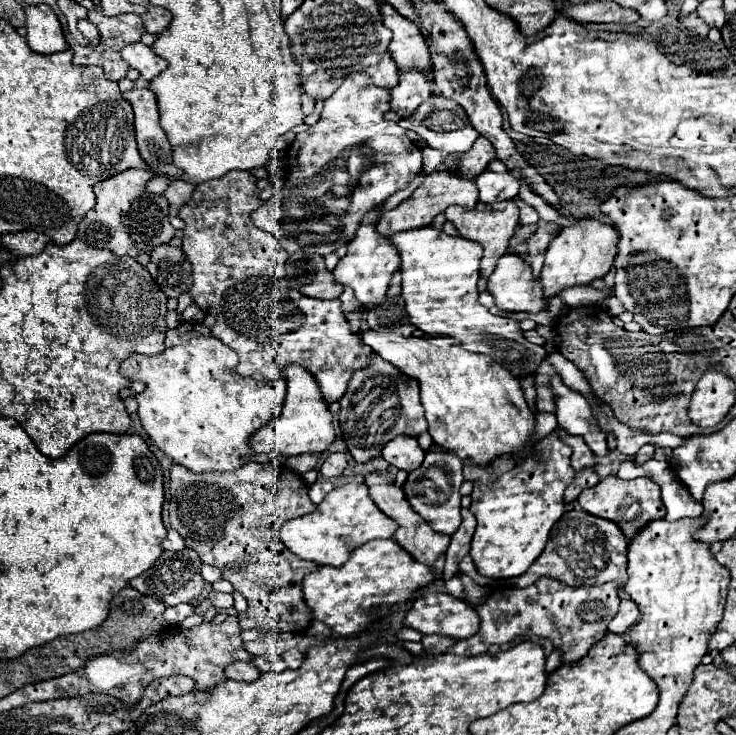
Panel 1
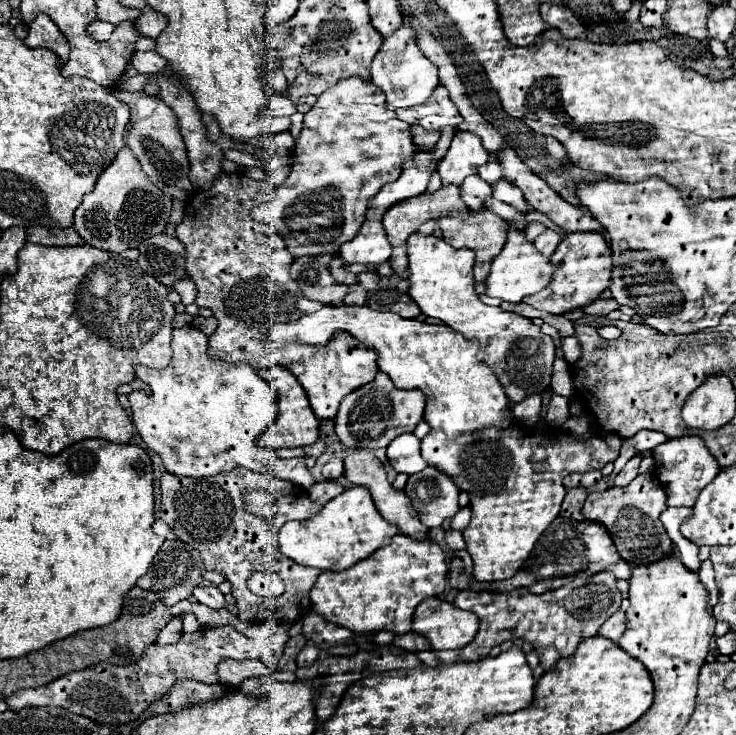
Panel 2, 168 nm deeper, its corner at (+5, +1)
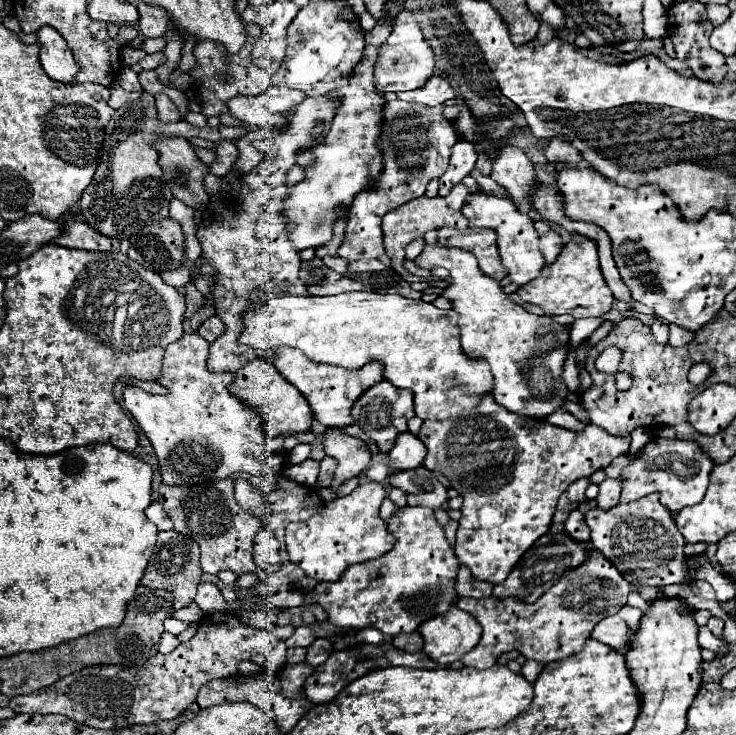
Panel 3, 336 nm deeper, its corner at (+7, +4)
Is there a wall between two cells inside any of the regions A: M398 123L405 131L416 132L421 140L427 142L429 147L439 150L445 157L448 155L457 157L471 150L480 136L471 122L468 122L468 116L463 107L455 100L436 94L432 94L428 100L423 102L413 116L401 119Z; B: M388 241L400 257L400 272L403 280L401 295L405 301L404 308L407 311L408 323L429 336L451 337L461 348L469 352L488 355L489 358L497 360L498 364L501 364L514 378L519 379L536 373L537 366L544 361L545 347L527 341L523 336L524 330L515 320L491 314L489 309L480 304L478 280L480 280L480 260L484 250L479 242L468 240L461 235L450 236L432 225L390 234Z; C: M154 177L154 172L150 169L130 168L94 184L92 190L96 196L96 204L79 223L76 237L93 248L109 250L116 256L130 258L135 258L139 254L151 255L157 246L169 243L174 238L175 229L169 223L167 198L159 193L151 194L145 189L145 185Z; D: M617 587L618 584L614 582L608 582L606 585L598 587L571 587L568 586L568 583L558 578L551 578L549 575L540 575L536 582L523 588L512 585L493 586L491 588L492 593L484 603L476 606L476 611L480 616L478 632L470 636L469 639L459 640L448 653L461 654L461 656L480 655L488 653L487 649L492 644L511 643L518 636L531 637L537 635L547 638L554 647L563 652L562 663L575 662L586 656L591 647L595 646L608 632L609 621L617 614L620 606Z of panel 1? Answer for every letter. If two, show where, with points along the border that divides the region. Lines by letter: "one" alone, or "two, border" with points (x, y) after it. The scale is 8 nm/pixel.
A: one
B: one
C: one
D: one

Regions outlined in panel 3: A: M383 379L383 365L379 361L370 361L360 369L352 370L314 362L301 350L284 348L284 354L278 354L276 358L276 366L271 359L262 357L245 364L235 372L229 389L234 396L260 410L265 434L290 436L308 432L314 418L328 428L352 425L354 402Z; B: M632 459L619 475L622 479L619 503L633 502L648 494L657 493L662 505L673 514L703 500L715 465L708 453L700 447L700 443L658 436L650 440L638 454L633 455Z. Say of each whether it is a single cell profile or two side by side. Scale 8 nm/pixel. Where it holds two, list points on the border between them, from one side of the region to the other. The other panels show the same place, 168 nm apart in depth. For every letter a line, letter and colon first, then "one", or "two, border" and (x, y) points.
A: two, border (276, 365), (276, 368), (307, 401), (313, 418)
B: one

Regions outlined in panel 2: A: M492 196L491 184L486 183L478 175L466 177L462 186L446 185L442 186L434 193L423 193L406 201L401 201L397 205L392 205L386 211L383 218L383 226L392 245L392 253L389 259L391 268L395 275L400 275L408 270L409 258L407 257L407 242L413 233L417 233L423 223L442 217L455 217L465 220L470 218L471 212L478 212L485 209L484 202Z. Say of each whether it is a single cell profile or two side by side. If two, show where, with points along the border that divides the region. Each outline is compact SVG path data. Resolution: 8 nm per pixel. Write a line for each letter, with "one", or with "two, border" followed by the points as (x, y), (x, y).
A: two, border (459, 186), (458, 197), (470, 212)

